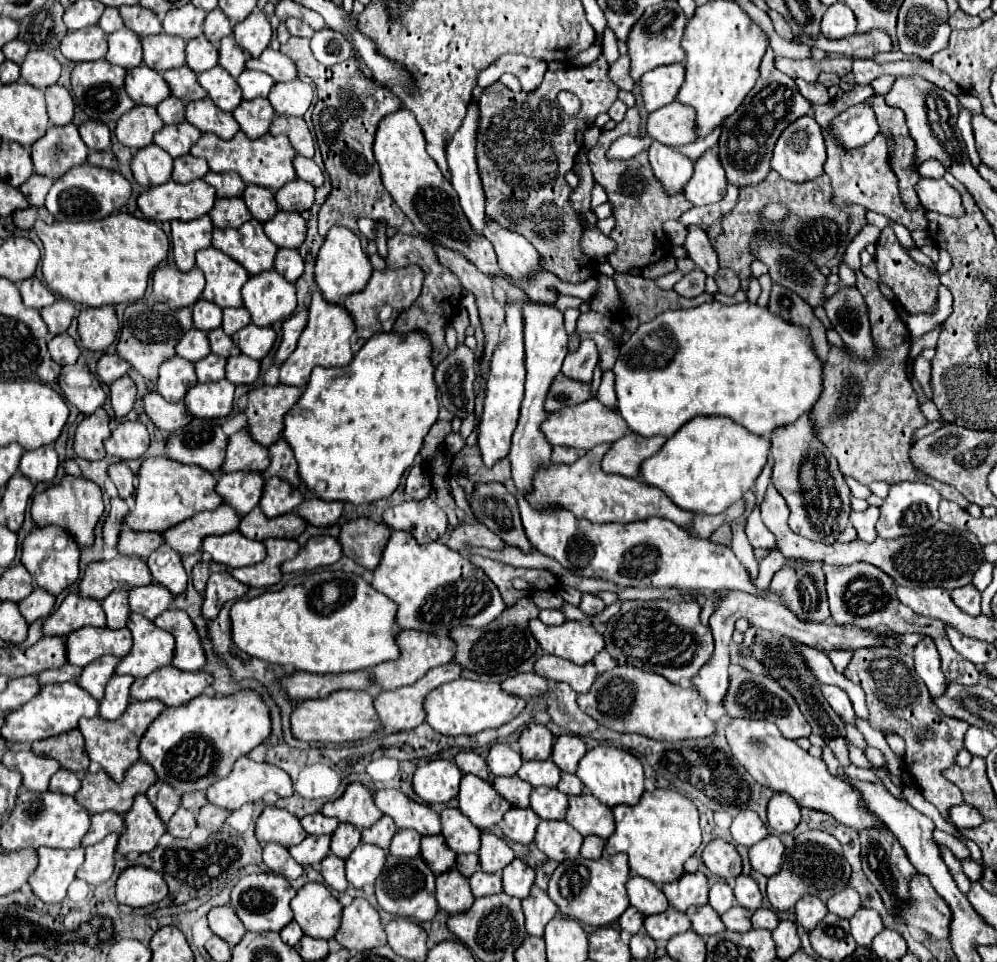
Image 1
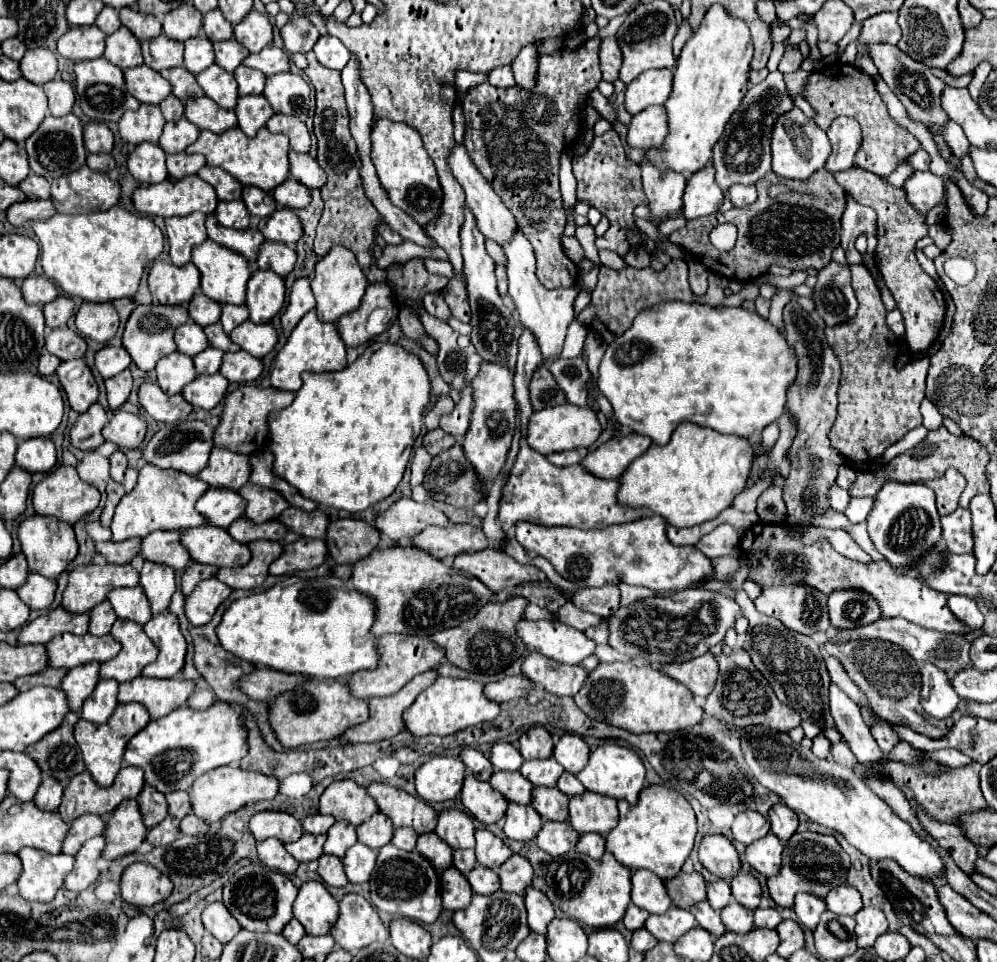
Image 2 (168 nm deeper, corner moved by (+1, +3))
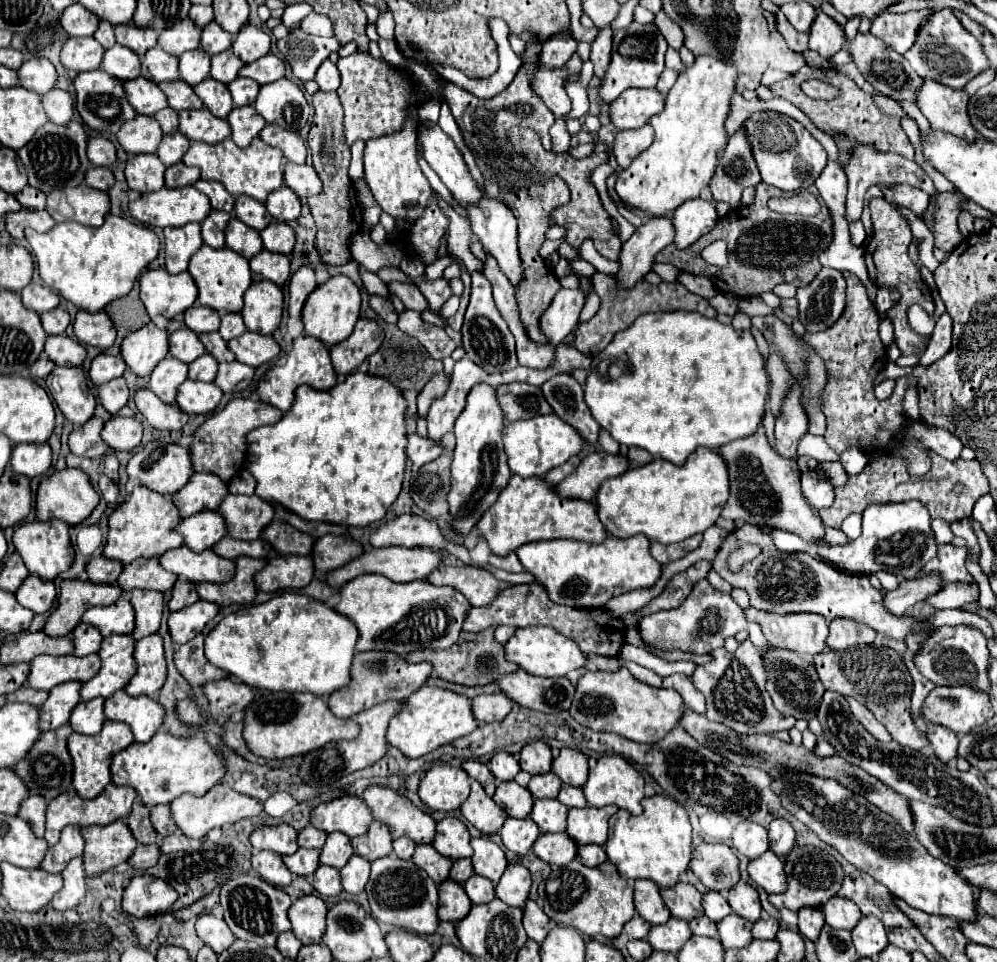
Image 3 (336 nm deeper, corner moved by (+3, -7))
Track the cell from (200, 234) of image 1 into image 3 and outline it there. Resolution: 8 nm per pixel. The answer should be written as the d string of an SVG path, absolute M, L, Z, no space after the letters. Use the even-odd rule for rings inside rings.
M200 224L165 228L165 270L171 274L185 272L191 254L202 244Z

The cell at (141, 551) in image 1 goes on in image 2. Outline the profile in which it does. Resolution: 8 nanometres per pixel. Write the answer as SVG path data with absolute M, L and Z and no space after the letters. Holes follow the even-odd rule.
M113 540L97 542L97 552L107 558L109 564L127 564L139 554L141 540L123 540L115 544Z

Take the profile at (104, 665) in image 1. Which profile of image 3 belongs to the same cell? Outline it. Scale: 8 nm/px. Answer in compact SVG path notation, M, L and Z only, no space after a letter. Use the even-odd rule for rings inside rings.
M65 682L49 690L47 702L39 708L39 726L43 732L57 730L59 726L69 722L71 710L79 704L79 688L81 682Z

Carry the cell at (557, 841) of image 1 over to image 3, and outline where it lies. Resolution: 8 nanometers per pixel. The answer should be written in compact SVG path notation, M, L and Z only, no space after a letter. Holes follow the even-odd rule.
M539 834L537 842L533 844L533 852L551 866L565 866L569 864L575 854L577 846L575 842L565 834Z

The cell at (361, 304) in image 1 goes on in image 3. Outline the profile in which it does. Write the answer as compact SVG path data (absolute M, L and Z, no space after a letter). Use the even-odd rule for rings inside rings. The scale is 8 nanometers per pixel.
M359 318L353 334L347 340L329 348L335 372L343 376L353 374L367 356L377 352L381 342L383 342L381 328L369 318Z

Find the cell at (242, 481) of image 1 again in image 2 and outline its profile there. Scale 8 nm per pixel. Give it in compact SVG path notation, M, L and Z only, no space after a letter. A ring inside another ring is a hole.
M209 488L199 500L197 510L209 518L213 526L229 528L239 516L243 516L247 502L239 492L231 492L231 488Z

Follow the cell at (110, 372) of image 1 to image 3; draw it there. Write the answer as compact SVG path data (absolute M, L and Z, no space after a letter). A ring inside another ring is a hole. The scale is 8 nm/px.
M99 354L95 356L93 364L91 364L91 370L89 370L89 376L91 380L99 386L99 384L105 384L113 378L119 378L123 376L125 372L125 362L121 356L109 356L109 354Z

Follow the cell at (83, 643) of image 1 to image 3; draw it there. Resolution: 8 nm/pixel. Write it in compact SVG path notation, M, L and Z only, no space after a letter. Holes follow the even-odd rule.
M73 654L69 656L37 656L29 666L29 676L25 686L35 690L51 690L57 684L63 682L87 682L91 680L101 668L101 660L97 654L89 654L83 658L77 658Z

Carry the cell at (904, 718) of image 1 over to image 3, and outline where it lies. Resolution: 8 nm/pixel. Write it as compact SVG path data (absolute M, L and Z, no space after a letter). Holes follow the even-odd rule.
M853 646L847 650L825 650L815 656L817 676L827 690L851 696L867 706L873 716L887 728L891 738L901 746L921 750L929 740L919 734L911 718L911 692L913 680L901 656L885 646Z

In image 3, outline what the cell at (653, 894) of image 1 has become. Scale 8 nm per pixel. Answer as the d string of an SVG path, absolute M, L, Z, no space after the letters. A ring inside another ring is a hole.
M637 880L635 882L635 908L651 924L665 924L669 920L669 908L665 906L655 882Z

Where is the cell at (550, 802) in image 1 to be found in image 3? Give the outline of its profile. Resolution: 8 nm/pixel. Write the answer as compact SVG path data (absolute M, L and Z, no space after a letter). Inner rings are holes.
M535 800L529 818L539 826L541 832L565 832L567 812L569 808L559 800Z

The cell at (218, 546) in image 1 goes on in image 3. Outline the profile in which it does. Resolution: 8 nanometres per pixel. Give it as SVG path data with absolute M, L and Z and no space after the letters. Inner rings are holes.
M185 546L165 552L159 558L159 564L175 574L177 578L189 582L229 582L235 574L235 564L217 556L213 550L205 550L201 554L187 550Z

